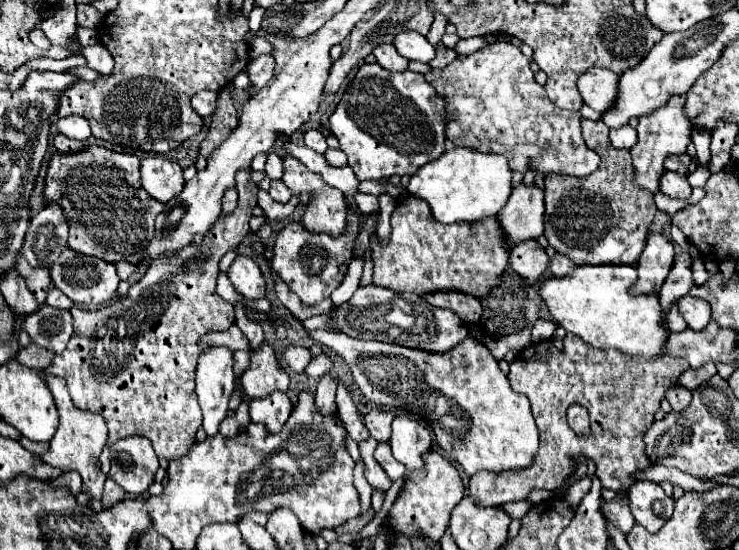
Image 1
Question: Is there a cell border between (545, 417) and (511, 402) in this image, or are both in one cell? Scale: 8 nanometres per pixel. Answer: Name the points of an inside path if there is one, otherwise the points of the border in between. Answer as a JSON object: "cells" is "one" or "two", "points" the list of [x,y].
{"cells":"two","points":[[535,456],[539,448],[539,428],[536,426],[536,421],[531,411],[529,398],[524,396],[524,394],[516,392],[510,386],[508,376]]}

